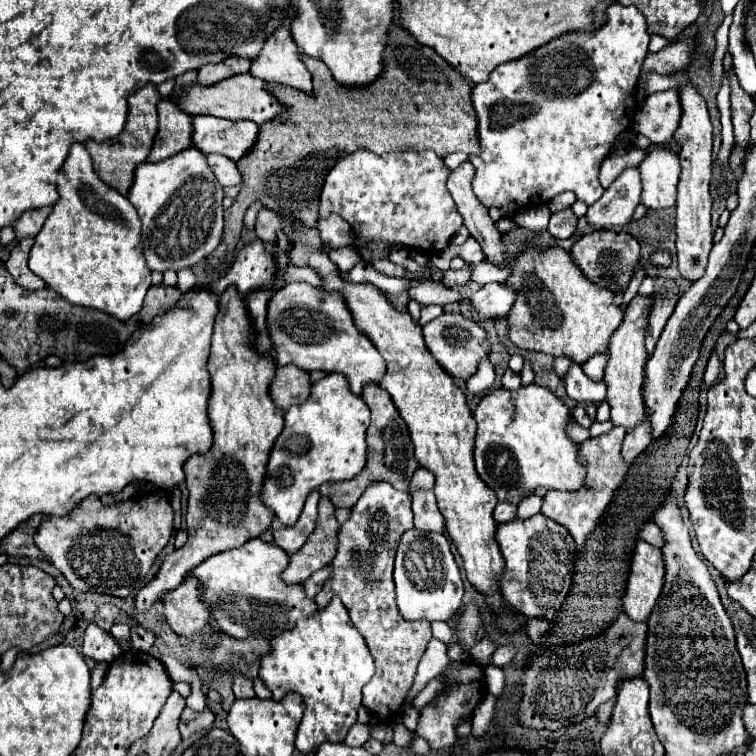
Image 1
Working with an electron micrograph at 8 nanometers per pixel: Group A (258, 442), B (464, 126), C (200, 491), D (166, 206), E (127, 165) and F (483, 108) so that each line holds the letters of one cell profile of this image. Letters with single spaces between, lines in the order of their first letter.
A C
B
D
E
F

